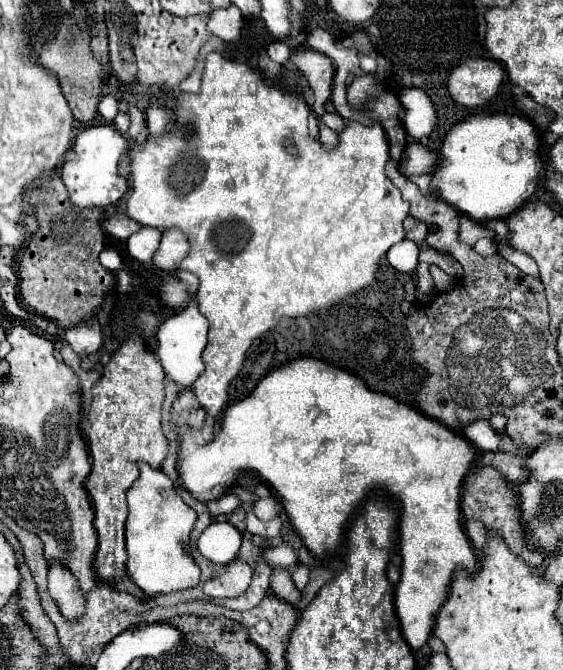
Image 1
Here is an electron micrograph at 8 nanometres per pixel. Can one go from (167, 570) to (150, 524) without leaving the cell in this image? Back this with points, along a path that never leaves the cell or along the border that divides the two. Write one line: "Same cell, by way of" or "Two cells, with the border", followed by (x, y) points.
Same cell, by way of (157, 548)

